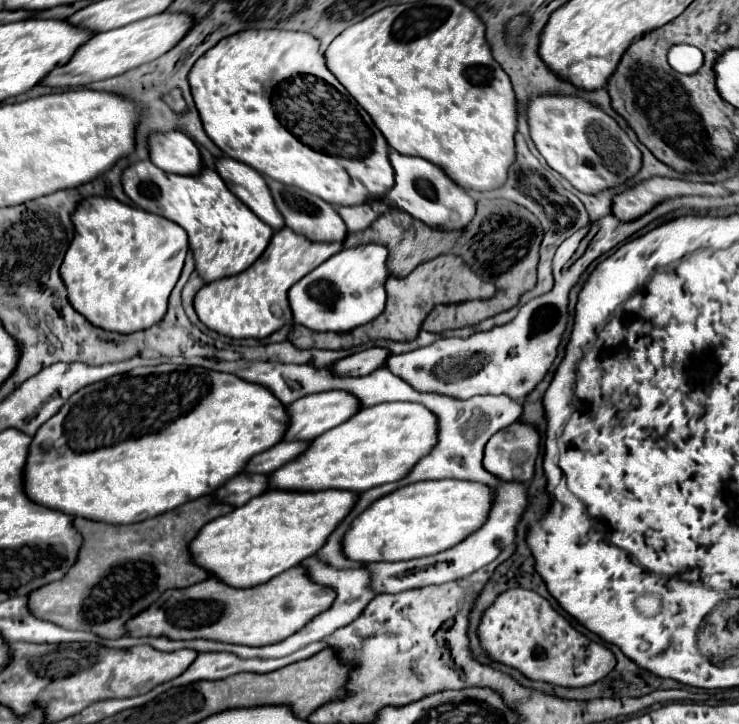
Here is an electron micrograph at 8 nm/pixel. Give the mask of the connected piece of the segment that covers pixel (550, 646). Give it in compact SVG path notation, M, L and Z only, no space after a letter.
M525 588L503 592L483 614L479 624L483 650L497 662L519 668L527 678L557 686L589 686L605 678L617 664L615 654L577 632L543 596Z

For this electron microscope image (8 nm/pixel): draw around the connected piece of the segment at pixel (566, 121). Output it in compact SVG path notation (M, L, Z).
M535 96L529 106L529 126L531 138L547 164L579 192L599 194L625 184L621 178L633 178L637 174L635 164L639 164L639 148L611 116L583 98Z

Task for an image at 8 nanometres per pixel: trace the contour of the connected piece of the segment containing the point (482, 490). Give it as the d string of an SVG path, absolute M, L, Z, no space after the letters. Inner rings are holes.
M431 480L409 484L379 498L359 518L355 518L351 530L343 538L343 550L345 556L357 562L397 562L431 556L447 548L453 548L453 544L465 540L469 532L477 532L477 528L485 524L489 508L493 508L493 488L485 488L485 484L473 484L469 480Z

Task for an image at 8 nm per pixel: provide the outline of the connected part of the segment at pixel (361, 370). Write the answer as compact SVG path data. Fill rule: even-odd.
M367 348L361 350L353 356L347 356L339 362L335 362L331 368L333 372L337 372L339 376L365 376L377 368L385 366L385 360L389 358L389 350L387 348Z

